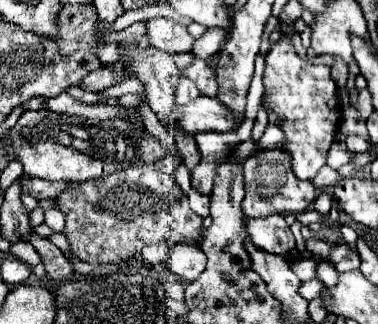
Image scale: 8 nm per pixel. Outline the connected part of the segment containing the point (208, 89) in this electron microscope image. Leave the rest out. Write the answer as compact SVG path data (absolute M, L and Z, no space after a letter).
M192 60L190 66L186 66L184 70L180 70L180 76L186 76L190 80L196 82L196 86L200 88L202 94L214 98L216 92L218 92L218 86L216 86L216 76L212 72L212 68L208 68L208 62L206 60Z

